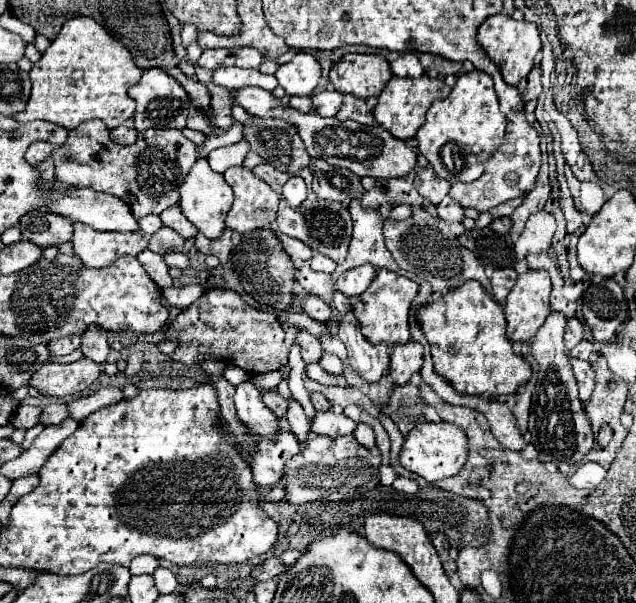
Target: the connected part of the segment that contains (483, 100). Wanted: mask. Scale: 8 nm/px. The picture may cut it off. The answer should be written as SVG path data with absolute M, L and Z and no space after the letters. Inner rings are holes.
M471 70L467 74L461 74L451 90L451 94L443 100L437 100L431 104L427 112L427 122L417 130L417 140L419 140L419 154L423 154L433 170L439 174L439 178L447 182L473 182L483 174L483 160L489 158L493 152L493 144L499 140L499 136L505 130L505 116L499 112L499 100L493 90L493 80L489 74Z

